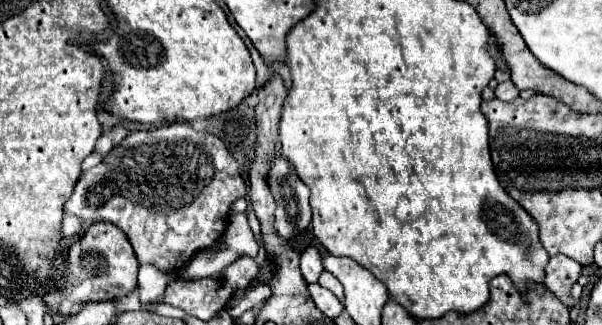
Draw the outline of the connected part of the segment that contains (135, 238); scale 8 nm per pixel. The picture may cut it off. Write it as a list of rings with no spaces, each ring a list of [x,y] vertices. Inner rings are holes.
[[[177,122],[151,132],[131,132],[129,138],[115,146],[101,164],[79,178],[73,196],[65,202],[65,212],[79,216],[81,220],[113,222],[117,228],[125,230],[139,264],[153,264],[163,272],[171,272],[181,270],[199,250],[211,248],[223,238],[231,204],[245,194],[247,184],[239,174],[237,160],[225,144],[209,132],[193,130],[189,122]],[[197,182],[207,182],[199,194]]]

